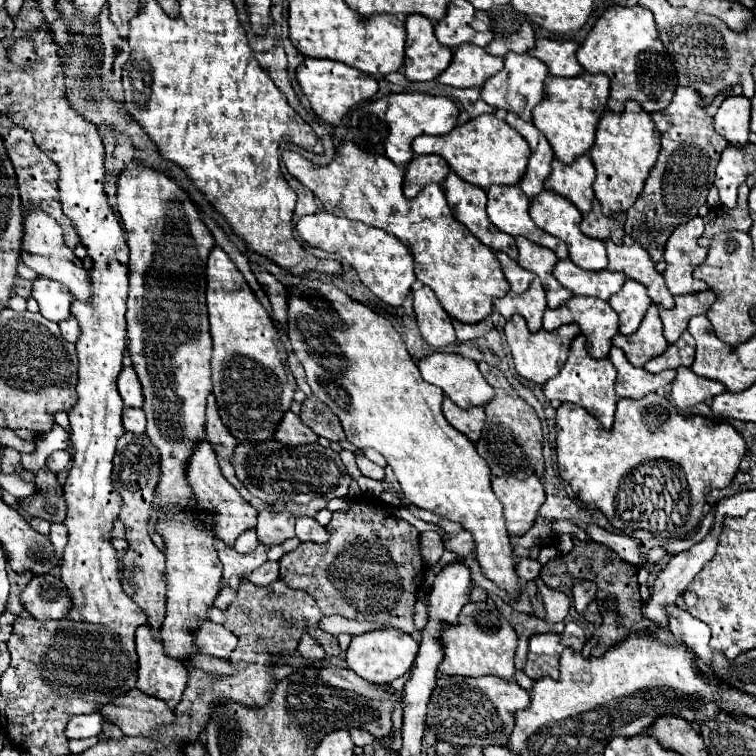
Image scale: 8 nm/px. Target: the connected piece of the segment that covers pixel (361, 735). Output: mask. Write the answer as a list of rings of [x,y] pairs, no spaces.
[[[351,729],[349,733],[351,733],[353,743],[355,743],[355,745],[359,745],[359,747],[365,747],[365,745],[369,745],[369,743],[373,743],[373,741],[375,741],[375,737],[373,737],[371,733],[363,731],[363,729]]]

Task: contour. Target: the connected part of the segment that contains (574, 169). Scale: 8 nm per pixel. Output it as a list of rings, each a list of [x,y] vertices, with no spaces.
[[[589,155],[577,157],[571,165],[553,159],[551,175],[545,179],[545,189],[567,197],[571,203],[575,203],[575,207],[581,213],[587,213],[595,199],[593,181],[595,181],[595,167]]]

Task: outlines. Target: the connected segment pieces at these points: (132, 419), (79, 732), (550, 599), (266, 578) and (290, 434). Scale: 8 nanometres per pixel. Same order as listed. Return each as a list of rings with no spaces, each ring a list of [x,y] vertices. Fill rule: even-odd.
[[[127,407],[123,411],[123,427],[127,433],[133,433],[133,435],[145,433],[145,413],[141,409]]]
[[[99,713],[75,715],[69,719],[69,723],[65,727],[65,735],[67,735],[67,739],[97,737],[101,733],[101,723],[103,723],[103,717]]]
[[[539,577],[535,580],[537,587],[539,587],[539,591],[541,591],[541,595],[543,595],[543,602],[546,611],[545,621],[547,623],[559,623],[559,621],[563,621],[565,617],[567,617],[567,613],[569,613],[569,599],[567,599],[567,595],[565,593],[561,593],[561,591],[553,591]]]
[[[267,561],[247,575],[247,579],[259,587],[273,583],[277,577],[279,577],[279,563],[276,561]]]
[[[287,411],[275,431],[275,439],[287,445],[311,445],[317,441],[317,435],[295,413]]]

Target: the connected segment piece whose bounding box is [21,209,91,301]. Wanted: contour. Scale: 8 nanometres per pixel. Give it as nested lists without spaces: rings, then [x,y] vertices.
[[[31,209],[23,215],[23,239],[21,239],[21,261],[31,267],[37,275],[45,275],[49,279],[55,279],[69,287],[75,299],[91,299],[91,281],[89,271],[83,269],[83,263],[75,259],[73,249],[69,249],[63,241],[63,229],[59,223],[47,215],[45,211]]]

